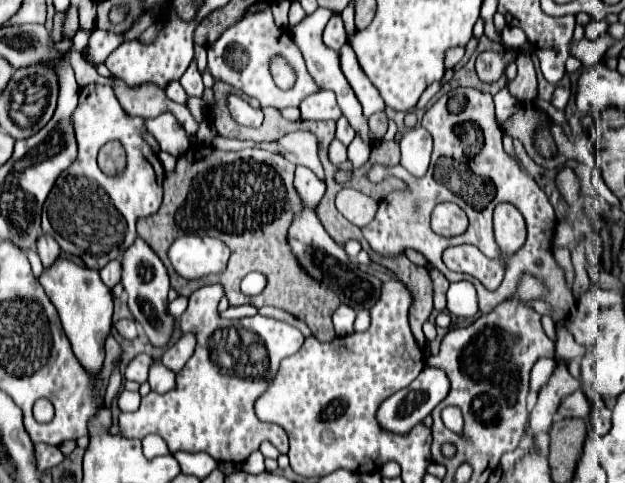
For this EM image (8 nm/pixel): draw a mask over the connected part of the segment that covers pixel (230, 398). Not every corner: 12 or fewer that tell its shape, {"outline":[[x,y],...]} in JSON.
{"outline":[[220,285],[190,295],[194,355],[168,393],[120,415],[124,437],[244,463],[288,435],[254,401],[296,327],[226,321]]}

